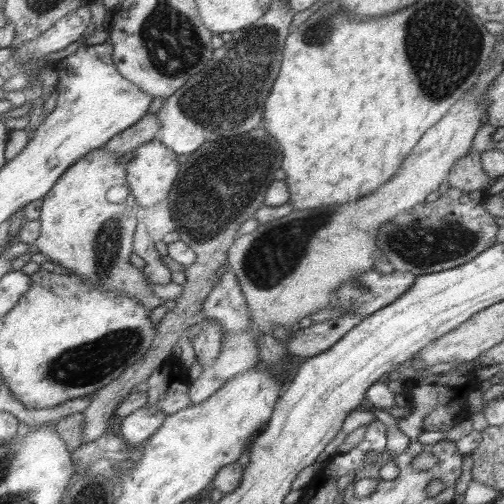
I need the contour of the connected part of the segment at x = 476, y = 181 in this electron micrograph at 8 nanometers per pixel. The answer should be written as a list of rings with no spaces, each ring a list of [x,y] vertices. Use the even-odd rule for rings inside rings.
[[[469,150],[455,160],[446,181],[449,188],[457,188],[463,192],[481,192],[491,184],[491,179],[481,167],[480,153],[475,150]]]

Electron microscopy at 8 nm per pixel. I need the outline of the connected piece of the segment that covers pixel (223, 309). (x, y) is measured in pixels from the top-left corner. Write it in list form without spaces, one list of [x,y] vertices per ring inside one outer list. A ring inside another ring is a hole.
[[[224,262],[221,267],[226,271],[203,300],[203,315],[216,320],[225,333],[243,332],[252,326],[245,297],[228,264]]]

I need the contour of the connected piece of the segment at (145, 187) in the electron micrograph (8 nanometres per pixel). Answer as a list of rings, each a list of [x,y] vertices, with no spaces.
[[[156,136],[149,142],[138,146],[133,151],[133,157],[125,164],[125,182],[134,202],[141,207],[153,207],[165,200],[173,179],[177,177],[180,166],[177,155],[171,152]]]

